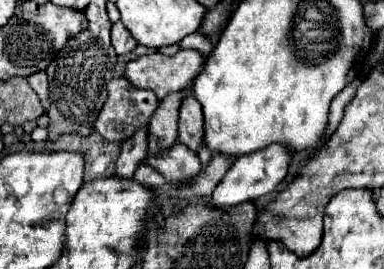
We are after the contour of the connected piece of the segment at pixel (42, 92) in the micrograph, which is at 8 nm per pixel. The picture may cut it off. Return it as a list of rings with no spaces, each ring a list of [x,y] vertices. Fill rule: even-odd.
[[[45,71],[33,73],[31,77],[27,77],[27,81],[29,81],[29,85],[33,87],[33,91],[39,95],[39,99],[41,99],[43,107],[47,109],[47,107],[49,107],[49,91],[47,91],[49,81],[47,81],[47,73],[45,73]]]

